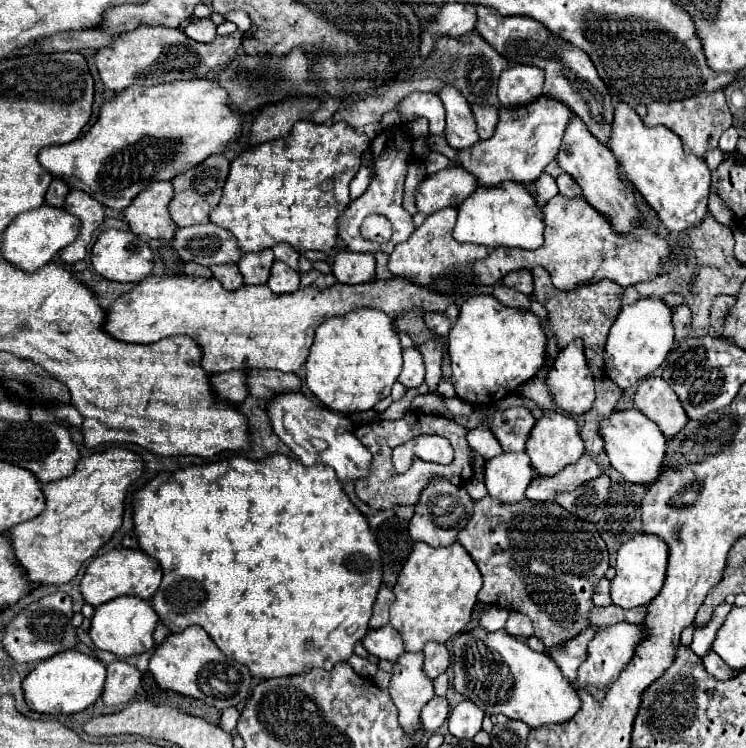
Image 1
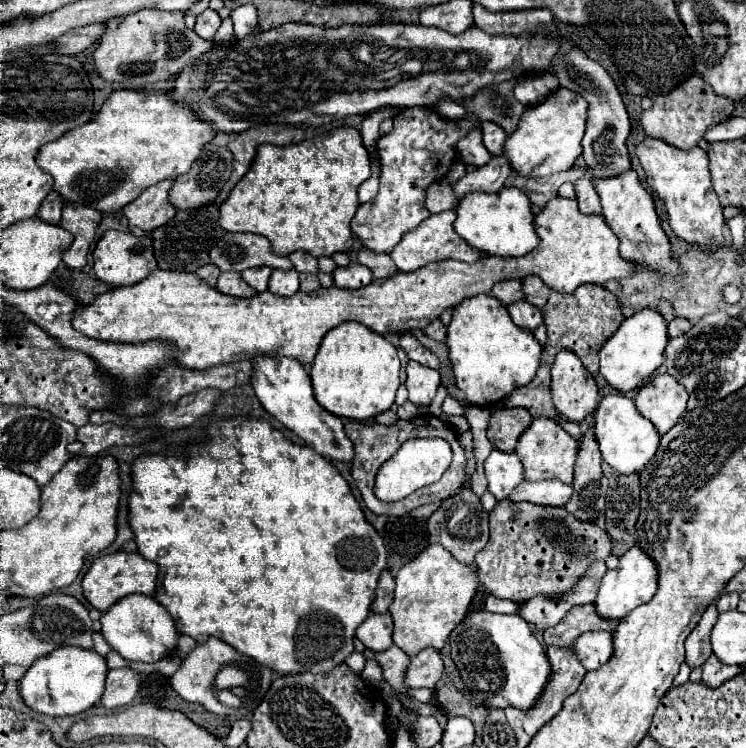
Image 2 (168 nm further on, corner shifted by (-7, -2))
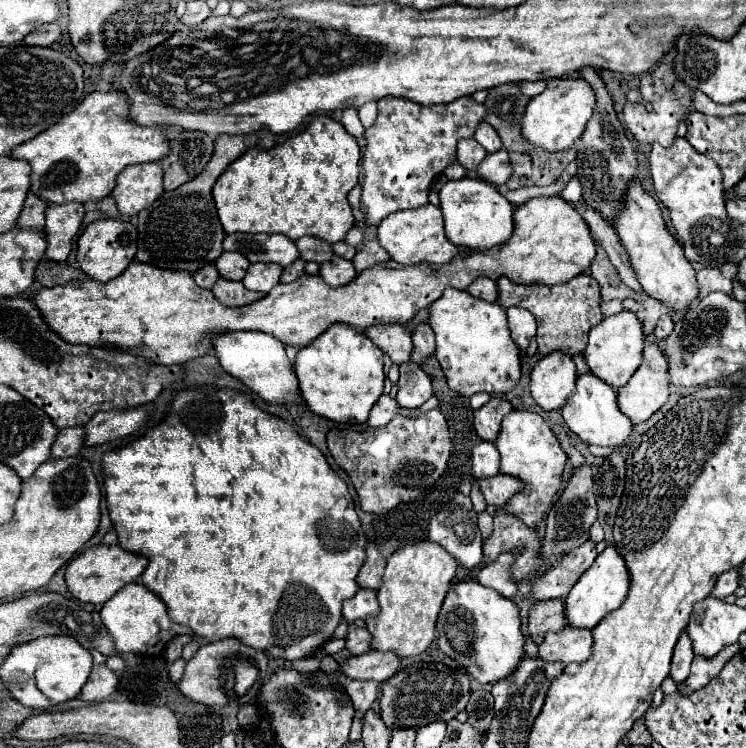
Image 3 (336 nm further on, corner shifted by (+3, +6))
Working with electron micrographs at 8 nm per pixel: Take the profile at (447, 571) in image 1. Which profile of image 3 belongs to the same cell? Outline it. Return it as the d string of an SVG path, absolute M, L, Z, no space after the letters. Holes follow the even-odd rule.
M423 540L423 542L411 544L411 546L405 546L393 552L391 558L387 560L387 568L383 574L383 586L377 592L381 612L379 616L369 618L367 622L367 630L373 634L373 650L379 650L379 652L395 650L399 656L417 656L425 652L431 640L435 638L435 620L451 588L455 570L457 570L457 560L453 560L453 556L449 556L439 544L433 544L431 540Z

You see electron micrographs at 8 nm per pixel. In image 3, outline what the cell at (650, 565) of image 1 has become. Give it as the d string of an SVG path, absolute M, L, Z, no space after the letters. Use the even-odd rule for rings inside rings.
M607 546L597 556L593 566L577 580L577 584L565 598L565 614L567 614L569 626L593 628L607 612L613 612L615 608L619 608L627 594L629 594L629 568L625 568L625 560L617 552L617 548Z

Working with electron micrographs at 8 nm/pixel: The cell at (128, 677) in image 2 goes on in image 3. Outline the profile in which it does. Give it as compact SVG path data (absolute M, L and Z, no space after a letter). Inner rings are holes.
M105 664L93 666L89 680L81 690L81 700L101 702L117 690L117 684L119 684L119 680L117 680L117 674L113 670L109 670Z

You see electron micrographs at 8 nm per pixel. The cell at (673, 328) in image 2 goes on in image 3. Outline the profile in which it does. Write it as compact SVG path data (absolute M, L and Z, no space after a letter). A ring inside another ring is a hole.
M663 314L663 316L659 318L657 326L655 326L655 336L657 336L659 340L663 340L667 334L671 334L671 330L673 330L673 318L671 318L669 314Z

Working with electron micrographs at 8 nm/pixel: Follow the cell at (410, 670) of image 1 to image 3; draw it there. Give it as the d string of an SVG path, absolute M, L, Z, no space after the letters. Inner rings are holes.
M349 626L347 650L349 650L353 656L359 656L361 652L369 652L369 650L371 650L371 640L373 640L373 636L369 634L367 628Z

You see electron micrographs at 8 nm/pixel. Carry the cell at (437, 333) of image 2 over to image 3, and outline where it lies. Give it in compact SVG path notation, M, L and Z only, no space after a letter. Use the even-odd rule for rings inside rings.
M427 322L415 326L415 330L413 330L413 344L415 344L415 350L413 350L411 360L417 362L417 364L421 362L421 358L431 356L435 352L435 336L433 336L433 330L429 328Z

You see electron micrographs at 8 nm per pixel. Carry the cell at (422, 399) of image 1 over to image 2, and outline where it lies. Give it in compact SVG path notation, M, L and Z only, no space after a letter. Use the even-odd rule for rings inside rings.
M501 408L491 414L489 440L501 452L515 452L517 438L531 424L531 414L523 408Z

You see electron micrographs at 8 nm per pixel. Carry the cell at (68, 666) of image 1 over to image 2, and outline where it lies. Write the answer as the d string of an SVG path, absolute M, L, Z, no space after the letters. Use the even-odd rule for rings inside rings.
M57 648L55 652L49 652L31 664L31 668L19 680L19 694L35 712L47 716L73 716L89 710L95 702L99 702L105 688L105 676L105 658L95 650Z

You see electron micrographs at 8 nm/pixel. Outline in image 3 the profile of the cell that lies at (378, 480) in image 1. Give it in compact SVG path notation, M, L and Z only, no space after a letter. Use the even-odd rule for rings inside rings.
M433 408L425 414L419 414L417 418L395 416L389 424L385 424L381 428L369 426L363 432L357 432L353 428L333 428L327 434L327 446L329 446L329 452L335 458L335 462L349 474L349 478L359 494L361 508L371 514L385 514L385 512L393 510L395 506L399 506L401 502L415 500L441 478L441 474L447 470L451 436L449 436L443 414L437 408Z

